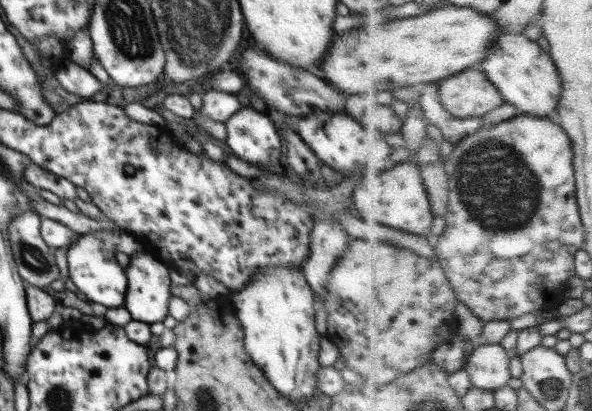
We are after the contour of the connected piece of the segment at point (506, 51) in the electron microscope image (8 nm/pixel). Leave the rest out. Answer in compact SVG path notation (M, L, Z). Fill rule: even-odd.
M503 33L491 49L488 59L481 65L489 78L501 89L507 102L518 106L518 109L524 114L536 115L538 117L548 118L556 109L559 109L561 99L564 95L565 81L563 80L561 70L550 52L544 51L540 43L532 41L528 35Z

